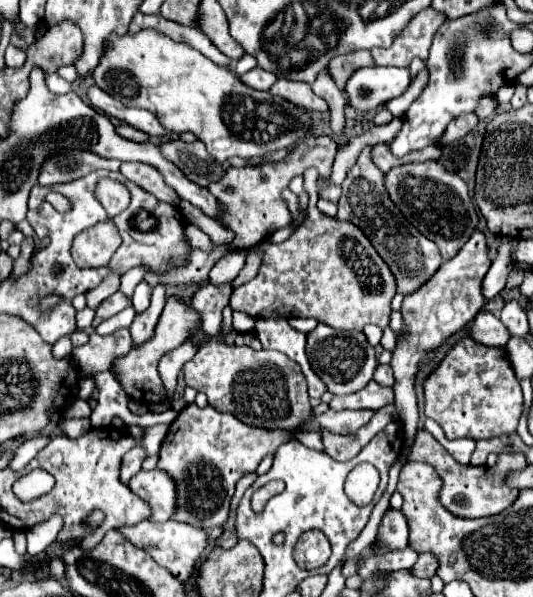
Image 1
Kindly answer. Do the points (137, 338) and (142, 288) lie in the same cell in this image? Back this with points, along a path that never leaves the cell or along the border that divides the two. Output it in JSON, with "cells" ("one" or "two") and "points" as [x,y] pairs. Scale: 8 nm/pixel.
{"cells":"two","points":[[136,316],[140,316],[144,312],[147,312],[147,309],[149,308],[149,305],[152,301],[152,288]]}

